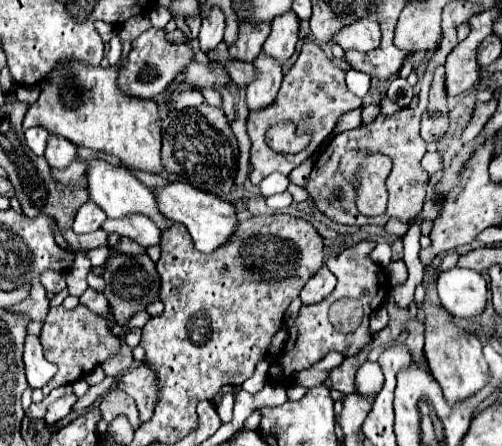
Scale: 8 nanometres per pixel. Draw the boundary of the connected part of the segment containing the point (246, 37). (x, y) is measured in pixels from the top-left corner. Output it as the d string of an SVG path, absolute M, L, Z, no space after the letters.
M269 22L257 24L257 26L241 24L239 40L233 46L229 46L229 54L237 56L237 60L243 60L243 62L255 60L257 52L261 52L261 48L263 48L265 38L269 36L269 26L271 26Z

